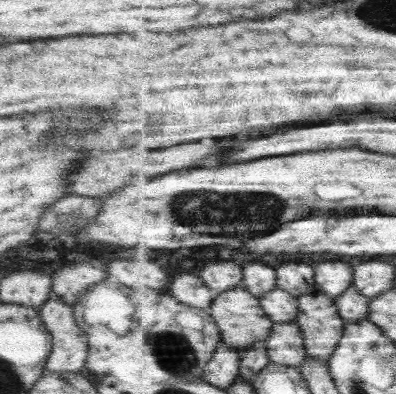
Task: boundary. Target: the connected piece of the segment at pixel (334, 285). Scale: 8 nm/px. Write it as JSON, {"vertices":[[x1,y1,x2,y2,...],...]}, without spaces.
{"vertices":[[325,262,316,270,316,282,335,301,354,285,354,276,347,262]]}

